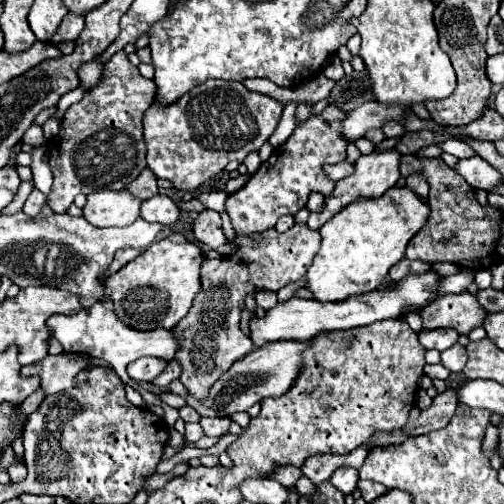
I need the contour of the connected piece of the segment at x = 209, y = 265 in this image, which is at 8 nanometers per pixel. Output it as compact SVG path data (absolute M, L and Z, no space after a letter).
M294 225L286 233L268 229L266 233L256 233L250 237L258 241L258 247L240 247L238 253L230 257L204 261L200 271L202 289L194 299L190 313L174 327L174 335L182 345L182 349L176 353L176 359L182 363L180 381L198 401L208 397L212 385L232 367L234 361L242 359L254 349L252 341L240 331L240 307L244 305L244 297L248 293L256 295L258 289L278 291L302 277L312 265L322 241L320 233L310 231L306 225Z

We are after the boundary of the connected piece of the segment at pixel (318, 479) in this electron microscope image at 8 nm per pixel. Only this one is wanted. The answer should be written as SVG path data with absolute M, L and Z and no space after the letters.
M360 445L358 449L354 449L352 453L348 455L330 455L330 453L324 453L324 455L312 455L308 457L300 471L312 481L312 483L322 483L326 479L330 479L330 475L334 473L334 469L342 467L342 465L352 465L352 467L360 467L364 457L366 457L368 449L364 449L364 445Z

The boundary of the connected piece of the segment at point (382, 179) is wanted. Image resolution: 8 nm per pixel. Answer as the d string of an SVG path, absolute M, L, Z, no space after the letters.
M374 149L372 153L368 153L368 155L360 155L360 159L356 161L356 171L350 175L350 177L346 177L346 179L342 179L342 181L338 181L336 183L336 189L326 197L326 203L324 203L324 211L322 213L310 213L310 217L308 217L308 227L310 229L320 229L330 217L334 217L340 209L344 209L348 203L354 203L358 197L380 197L386 189L390 189L390 187L394 187L396 185L396 181L400 179L400 153L396 151L396 149L382 149L382 151L378 151L378 149Z

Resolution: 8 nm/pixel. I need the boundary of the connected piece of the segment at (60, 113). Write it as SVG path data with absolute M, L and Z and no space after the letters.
M78 87L62 96L58 103L58 111L52 115L52 117L63 119L64 113L67 111L68 107L78 101L81 101L82 97L84 97L84 93L87 93L86 89Z

